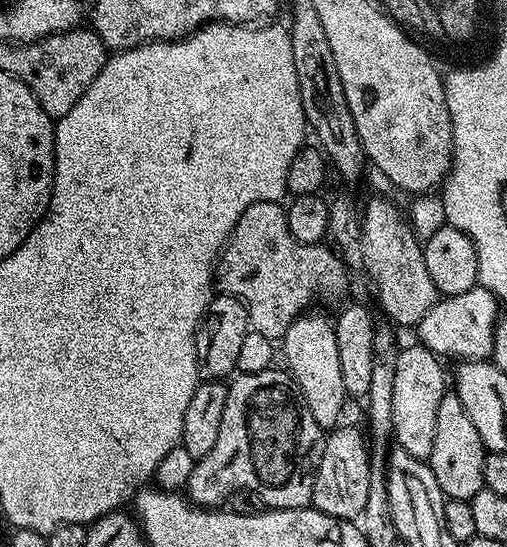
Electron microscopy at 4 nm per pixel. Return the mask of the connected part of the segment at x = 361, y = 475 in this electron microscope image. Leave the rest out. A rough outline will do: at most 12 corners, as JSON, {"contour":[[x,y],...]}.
{"contour":[[346,425],[323,440],[310,506],[358,520],[369,443]]}

